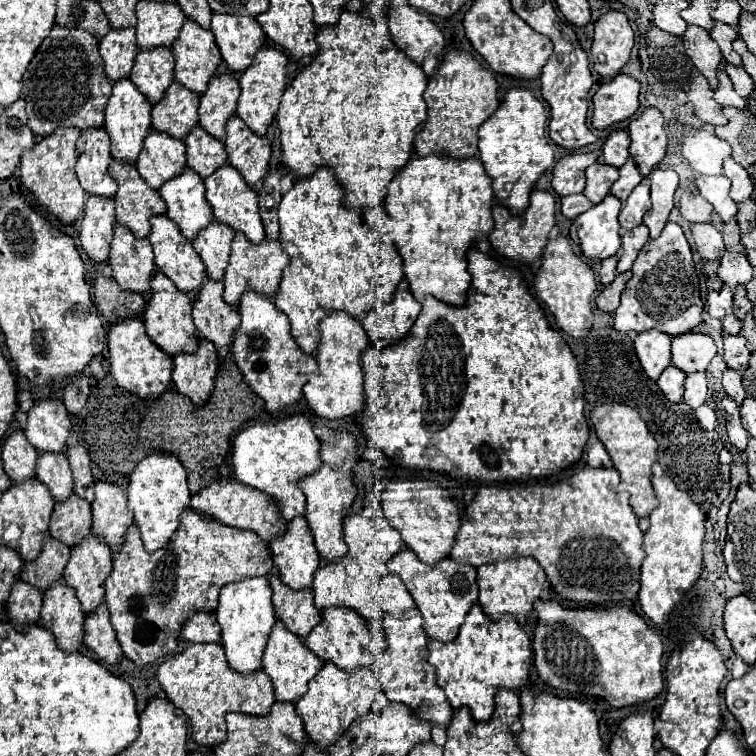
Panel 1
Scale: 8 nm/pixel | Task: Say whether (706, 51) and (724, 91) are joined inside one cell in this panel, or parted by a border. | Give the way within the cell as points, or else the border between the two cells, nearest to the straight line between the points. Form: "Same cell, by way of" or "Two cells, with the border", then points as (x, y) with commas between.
Two cells, with the border (713, 89), (716, 89), (718, 87), (719, 80), (717, 77), (717, 73), (718, 70), (721, 70), (722, 68)

